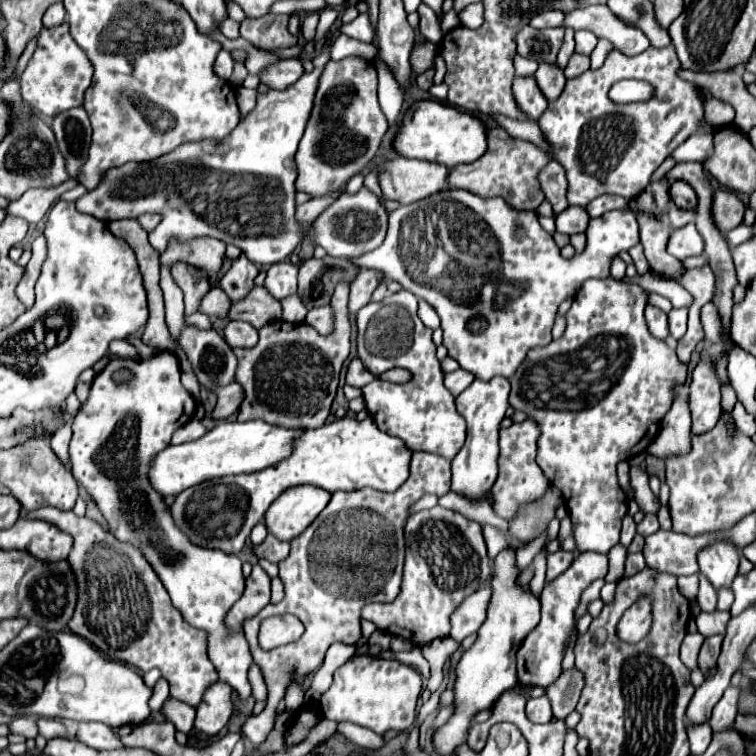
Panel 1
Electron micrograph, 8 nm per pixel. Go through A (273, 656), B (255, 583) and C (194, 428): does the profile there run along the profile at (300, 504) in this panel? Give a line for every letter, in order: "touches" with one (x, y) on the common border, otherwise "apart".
A: touches (314, 519)
B: apart
C: apart

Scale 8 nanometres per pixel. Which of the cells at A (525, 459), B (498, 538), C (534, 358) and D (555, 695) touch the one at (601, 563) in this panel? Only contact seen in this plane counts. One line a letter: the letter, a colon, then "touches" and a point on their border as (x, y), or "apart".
A: apart
B: apart
C: touches (592, 551)
D: touches (554, 679)

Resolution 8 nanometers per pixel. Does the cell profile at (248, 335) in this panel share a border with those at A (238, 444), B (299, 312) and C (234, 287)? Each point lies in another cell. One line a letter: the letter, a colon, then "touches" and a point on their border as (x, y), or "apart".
A: apart
B: apart
C: apart

